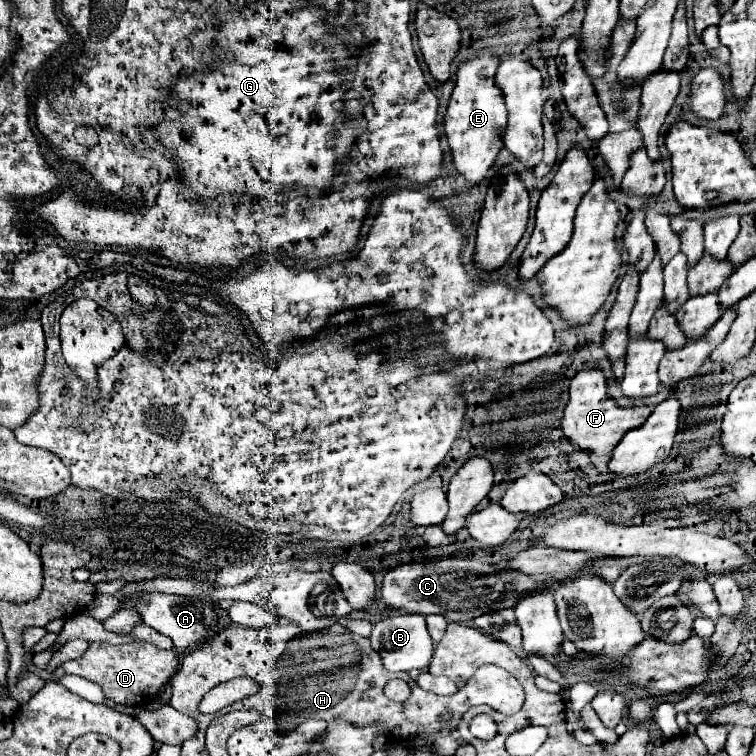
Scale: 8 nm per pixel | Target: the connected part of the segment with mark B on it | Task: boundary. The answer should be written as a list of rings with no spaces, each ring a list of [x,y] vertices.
[[[397,615],[379,621],[371,633],[371,647],[379,653],[387,671],[411,671],[427,669],[433,657],[433,641],[425,627],[425,615]]]

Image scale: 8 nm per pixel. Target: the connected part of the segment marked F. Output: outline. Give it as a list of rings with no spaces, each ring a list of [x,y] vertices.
[[[587,369],[587,371],[579,371],[571,379],[569,403],[561,419],[561,431],[575,449],[591,451],[597,455],[609,455],[619,445],[619,441],[627,431],[637,429],[645,423],[651,411],[653,407],[631,407],[631,409],[619,407],[613,399],[607,397],[607,383],[603,371]]]

